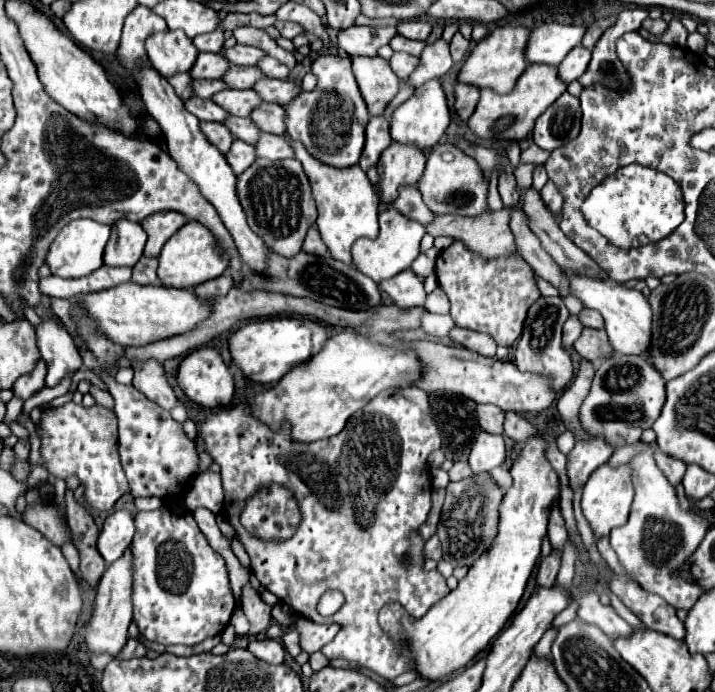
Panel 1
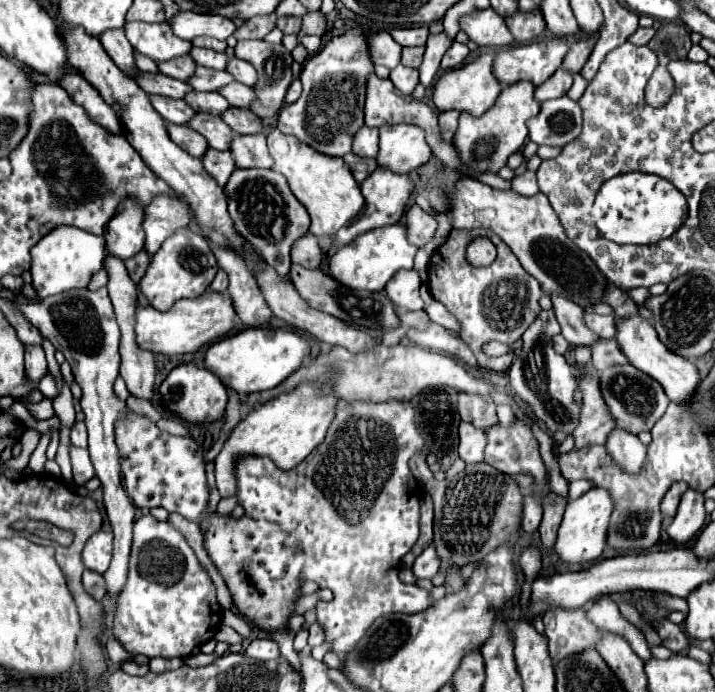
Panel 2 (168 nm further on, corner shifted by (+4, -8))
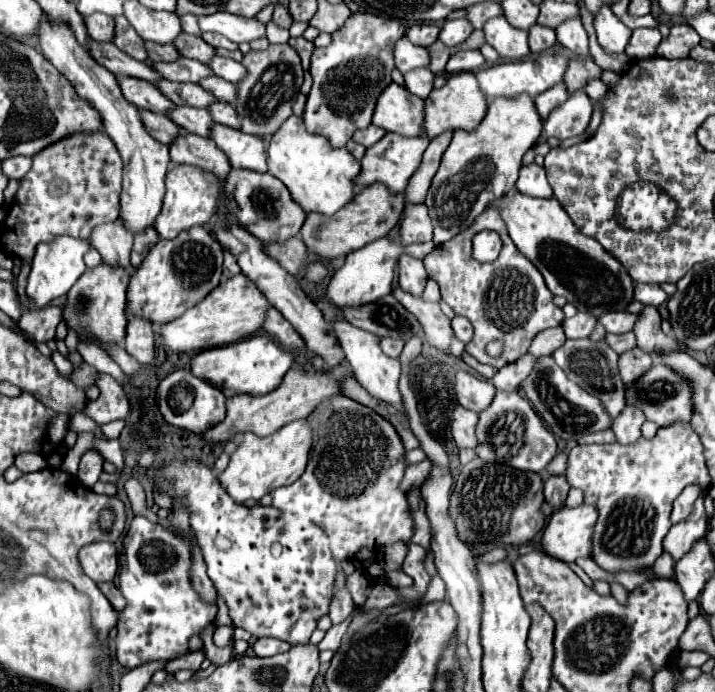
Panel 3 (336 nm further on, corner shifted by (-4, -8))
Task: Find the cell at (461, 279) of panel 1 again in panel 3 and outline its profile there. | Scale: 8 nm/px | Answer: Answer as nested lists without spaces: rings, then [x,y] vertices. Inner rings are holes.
[[[489,207],[483,211],[477,221],[463,231],[461,235],[455,235],[451,241],[437,245],[427,257],[425,267],[429,277],[441,287],[443,301],[457,313],[471,321],[475,327],[475,335],[471,343],[465,345],[465,349],[479,359],[481,363],[487,363],[491,367],[501,367],[505,363],[515,361],[517,357],[525,355],[533,337],[549,327],[557,327],[563,323],[565,315],[563,311],[553,303],[553,293],[545,287],[543,275],[521,255],[511,241],[505,221],[501,219],[499,207]],[[477,231],[495,231],[499,233],[503,247],[495,261],[491,263],[479,263],[473,257],[473,235]],[[491,341],[503,341],[503,351],[499,357],[487,355],[485,347]]]

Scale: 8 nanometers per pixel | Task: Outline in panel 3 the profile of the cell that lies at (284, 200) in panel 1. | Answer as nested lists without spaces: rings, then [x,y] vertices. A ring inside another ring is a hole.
[[[233,169],[229,179],[225,179],[225,195],[229,195],[229,203],[233,203],[241,227],[245,227],[245,231],[261,239],[263,243],[295,237],[305,223],[305,211],[291,199],[289,189],[269,173]]]

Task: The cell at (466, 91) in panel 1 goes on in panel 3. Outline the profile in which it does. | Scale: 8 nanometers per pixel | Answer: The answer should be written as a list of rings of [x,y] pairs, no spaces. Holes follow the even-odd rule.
[[[447,131],[445,135],[439,135],[439,137],[431,139],[429,147],[427,147],[425,153],[423,153],[421,165],[417,167],[417,171],[413,173],[413,177],[409,179],[409,185],[407,185],[407,189],[405,189],[407,203],[423,203],[423,201],[425,201],[427,189],[429,189],[429,185],[431,185],[433,175],[437,173],[441,155],[443,155],[443,151],[447,149],[449,141],[451,141],[451,133],[449,133],[449,131]]]

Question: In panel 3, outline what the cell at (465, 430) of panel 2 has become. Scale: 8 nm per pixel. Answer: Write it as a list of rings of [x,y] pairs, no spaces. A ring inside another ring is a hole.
[[[455,405],[453,407],[453,415],[451,415],[451,433],[453,439],[459,447],[469,447],[473,449],[477,445],[475,439],[475,425],[477,425],[477,413]]]

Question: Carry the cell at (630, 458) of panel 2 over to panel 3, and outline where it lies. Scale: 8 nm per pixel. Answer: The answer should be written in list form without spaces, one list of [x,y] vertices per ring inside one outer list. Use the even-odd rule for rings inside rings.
[[[625,405],[625,411],[621,411],[621,415],[617,415],[611,429],[615,431],[619,443],[629,445],[641,437],[639,429],[643,423],[645,423],[645,415],[641,415],[641,411],[637,411],[637,407]]]

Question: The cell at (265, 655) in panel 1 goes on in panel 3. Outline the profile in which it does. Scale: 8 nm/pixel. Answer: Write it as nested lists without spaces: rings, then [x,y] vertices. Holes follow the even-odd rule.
[[[257,639],[253,643],[253,651],[257,657],[271,657],[271,655],[277,655],[277,653],[285,653],[289,651],[291,645],[287,641],[281,641],[281,639]]]

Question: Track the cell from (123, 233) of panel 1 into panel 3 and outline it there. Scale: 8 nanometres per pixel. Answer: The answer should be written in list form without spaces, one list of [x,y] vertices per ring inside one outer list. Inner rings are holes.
[[[43,15],[41,19],[41,31],[39,31],[39,47],[45,55],[45,59],[61,73],[65,75],[71,85],[75,87],[75,91],[91,101],[95,105],[95,109],[101,113],[103,117],[103,125],[105,125],[105,133],[113,139],[121,159],[123,159],[123,193],[121,193],[121,219],[125,221],[127,229],[131,233],[139,233],[145,227],[151,227],[155,223],[155,217],[161,211],[161,203],[163,203],[163,195],[165,195],[165,175],[171,167],[171,159],[169,159],[169,147],[165,147],[165,143],[155,141],[143,127],[141,119],[139,119],[139,111],[135,105],[131,105],[121,89],[119,83],[115,79],[115,75],[111,71],[107,71],[105,67],[101,67],[91,55],[89,51],[85,51],[77,39],[73,39],[73,31],[69,31],[69,27],[53,27],[53,23],[49,23],[49,17]]]

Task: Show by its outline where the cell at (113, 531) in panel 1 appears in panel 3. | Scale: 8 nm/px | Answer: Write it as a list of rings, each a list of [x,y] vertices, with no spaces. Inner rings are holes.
[[[97,541],[93,545],[85,545],[79,551],[79,563],[83,573],[91,577],[95,583],[113,581],[117,575],[117,549],[109,541]]]

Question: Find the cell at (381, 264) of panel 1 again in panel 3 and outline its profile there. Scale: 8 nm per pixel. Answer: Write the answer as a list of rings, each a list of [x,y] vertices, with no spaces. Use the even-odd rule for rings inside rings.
[[[381,237],[373,243],[369,243],[367,247],[361,247],[357,251],[353,251],[351,255],[347,255],[343,267],[339,267],[335,271],[335,275],[329,281],[327,287],[327,299],[329,303],[337,309],[337,307],[359,307],[361,303],[373,303],[373,299],[379,299],[381,295],[391,293],[391,281],[393,281],[393,269],[397,259],[403,253],[409,253],[413,257],[423,259],[429,251],[433,251],[435,243],[417,243],[417,245],[407,245],[403,247],[399,241],[389,241],[387,237]]]

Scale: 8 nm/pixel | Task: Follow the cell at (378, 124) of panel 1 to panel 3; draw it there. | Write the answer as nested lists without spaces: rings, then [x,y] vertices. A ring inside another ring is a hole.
[[[369,125],[367,129],[361,129],[361,131],[353,133],[353,141],[361,143],[363,147],[371,147],[371,145],[375,145],[375,143],[385,135],[385,133],[387,133],[385,129],[375,127],[375,125]]]

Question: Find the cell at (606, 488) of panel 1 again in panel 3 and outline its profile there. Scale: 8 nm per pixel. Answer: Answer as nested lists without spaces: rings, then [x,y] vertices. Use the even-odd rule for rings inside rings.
[[[585,503],[573,509],[555,511],[541,537],[543,551],[565,563],[591,555],[591,535],[595,521],[597,509]]]

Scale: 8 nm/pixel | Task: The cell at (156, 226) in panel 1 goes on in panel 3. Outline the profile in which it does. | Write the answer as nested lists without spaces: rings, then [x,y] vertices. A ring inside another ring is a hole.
[[[173,165],[167,173],[167,193],[163,199],[161,213],[155,219],[155,229],[159,237],[163,239],[173,239],[181,231],[191,229],[193,225],[205,225],[215,207],[217,207],[217,195],[213,195],[213,183],[209,183],[209,171],[203,171],[201,167],[191,167],[191,165]]]

